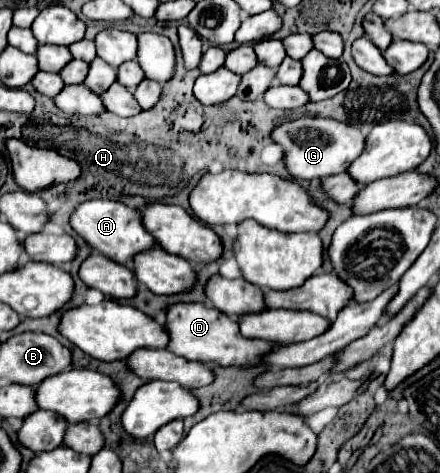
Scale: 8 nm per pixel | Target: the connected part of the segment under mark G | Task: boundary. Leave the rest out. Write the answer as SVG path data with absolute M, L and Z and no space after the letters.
M298 118L278 124L270 138L282 146L284 150L284 166L286 172L294 180L314 180L328 174L346 172L352 160L356 160L364 150L364 134L354 126L346 126L334 118Z

